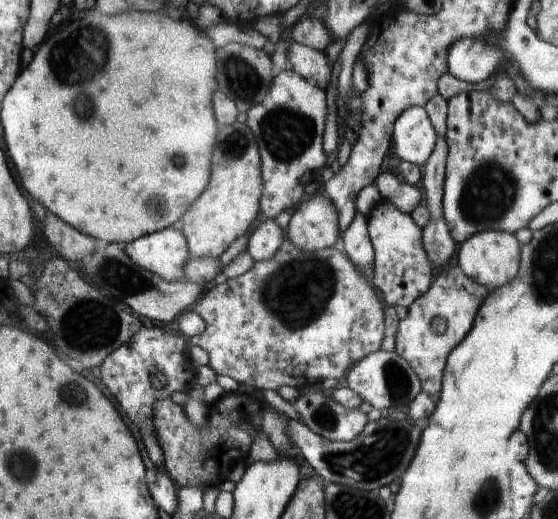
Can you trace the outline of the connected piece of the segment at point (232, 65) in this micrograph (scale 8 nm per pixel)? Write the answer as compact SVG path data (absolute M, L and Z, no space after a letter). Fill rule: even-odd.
M230 42L222 49L216 49L216 55L218 55L218 75L216 75L218 89L226 97L234 100L237 110L247 112L250 107L262 103L270 91L275 74L270 56L263 49L255 50L238 42Z

